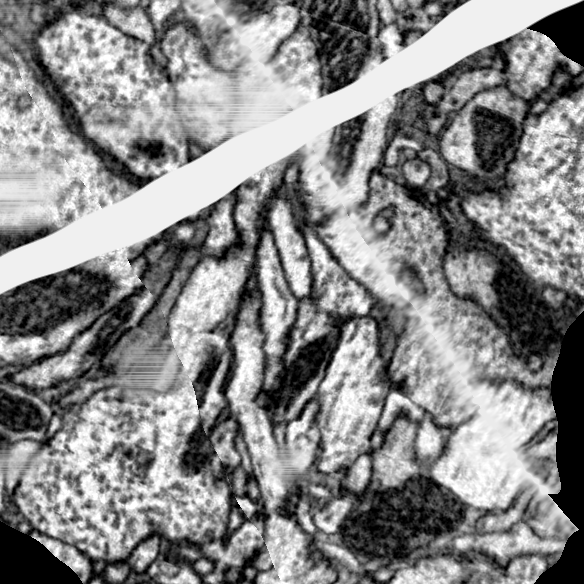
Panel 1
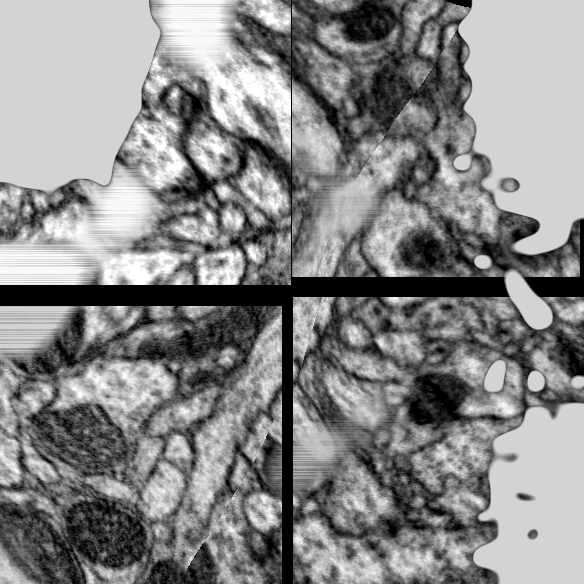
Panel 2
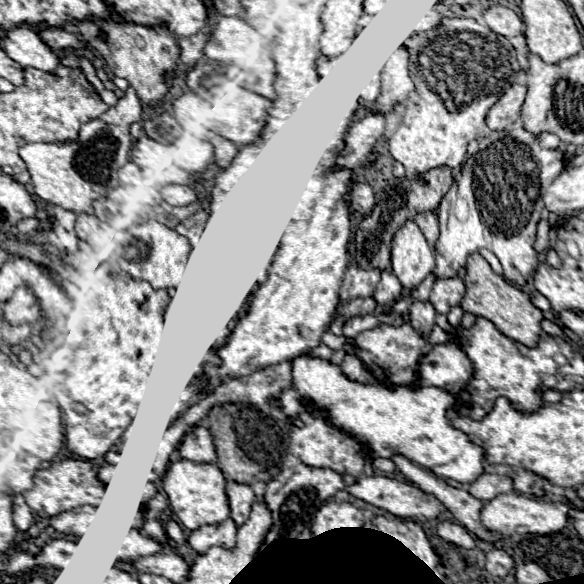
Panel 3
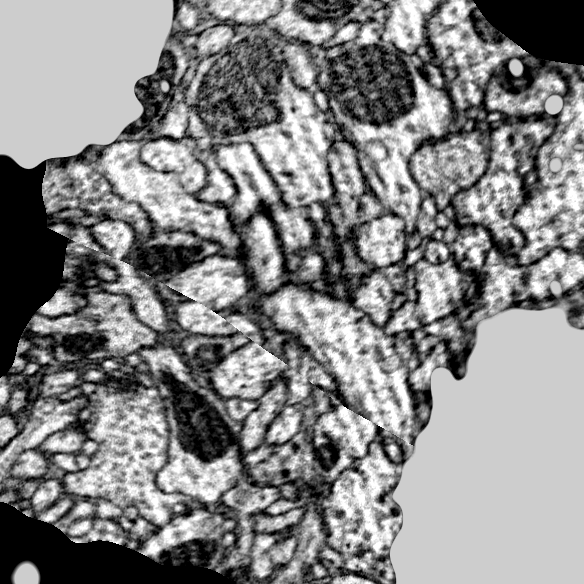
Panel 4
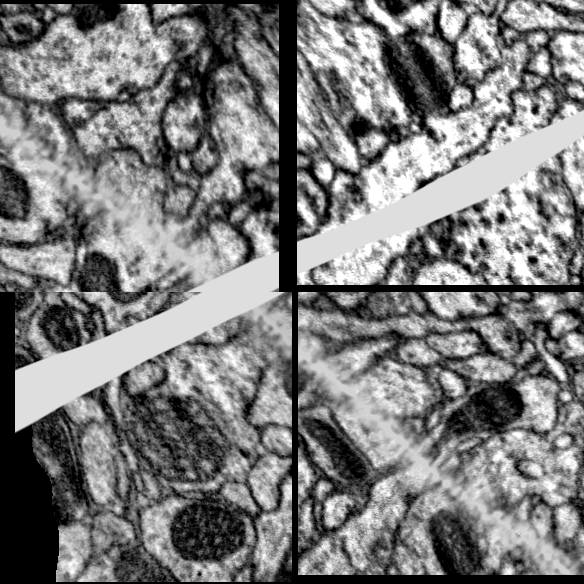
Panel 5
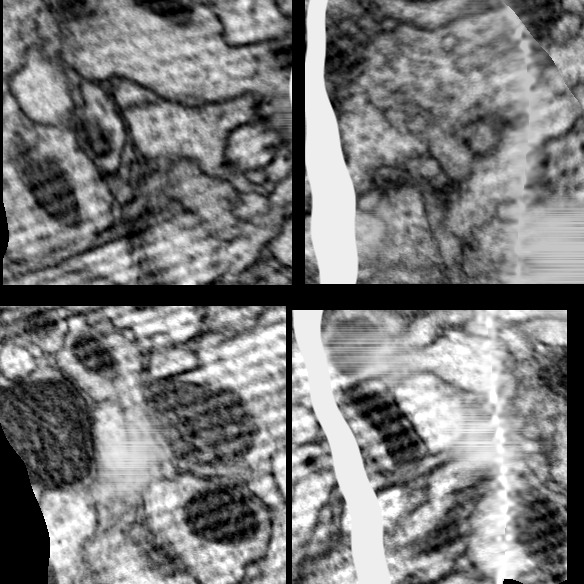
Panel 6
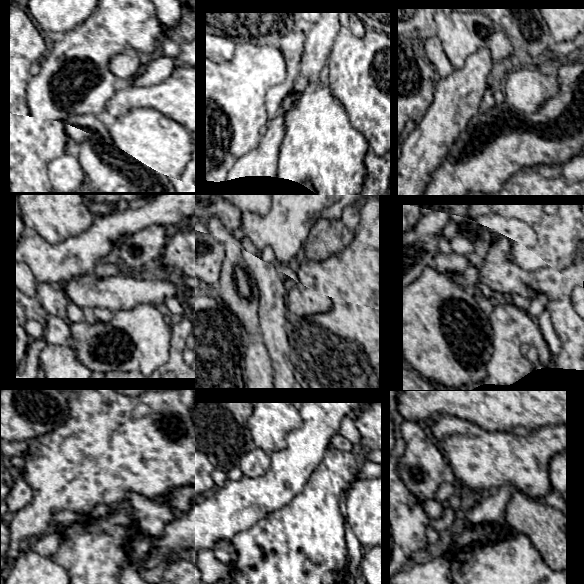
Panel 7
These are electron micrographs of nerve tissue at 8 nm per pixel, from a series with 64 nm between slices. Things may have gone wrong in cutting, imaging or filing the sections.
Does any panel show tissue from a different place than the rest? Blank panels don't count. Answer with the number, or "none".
1

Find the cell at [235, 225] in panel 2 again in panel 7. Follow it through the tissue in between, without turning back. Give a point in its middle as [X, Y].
[21, 495]

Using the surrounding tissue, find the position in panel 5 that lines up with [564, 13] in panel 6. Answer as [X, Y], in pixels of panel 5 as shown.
[457, 87]

